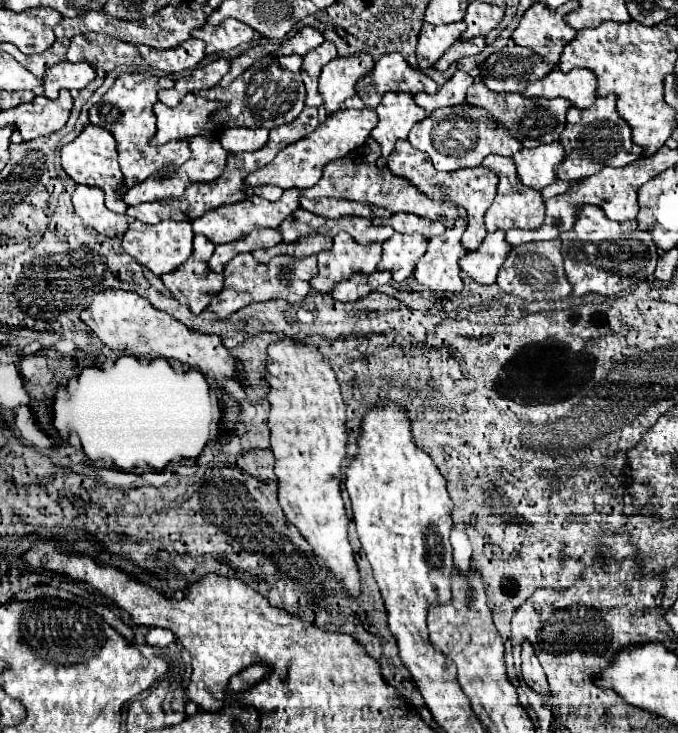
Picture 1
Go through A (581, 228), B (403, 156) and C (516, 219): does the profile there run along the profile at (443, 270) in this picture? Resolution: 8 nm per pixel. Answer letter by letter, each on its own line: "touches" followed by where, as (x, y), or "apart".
A: apart
B: touches (463, 236)
C: apart

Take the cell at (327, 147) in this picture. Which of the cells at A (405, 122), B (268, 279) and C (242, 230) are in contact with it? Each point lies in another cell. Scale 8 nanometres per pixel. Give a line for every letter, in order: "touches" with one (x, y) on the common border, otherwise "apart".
A: touches (376, 122)
B: apart
C: touches (294, 187)

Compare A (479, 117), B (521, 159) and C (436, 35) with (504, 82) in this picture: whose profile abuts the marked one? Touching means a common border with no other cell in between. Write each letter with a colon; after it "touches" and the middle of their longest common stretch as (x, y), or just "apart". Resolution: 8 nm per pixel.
A: apart
B: apart
C: apart

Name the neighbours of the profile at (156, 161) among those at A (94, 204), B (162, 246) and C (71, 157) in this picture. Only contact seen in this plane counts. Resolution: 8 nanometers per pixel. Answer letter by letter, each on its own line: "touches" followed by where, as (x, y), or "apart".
A: apart
B: apart
C: touches (116, 147)

